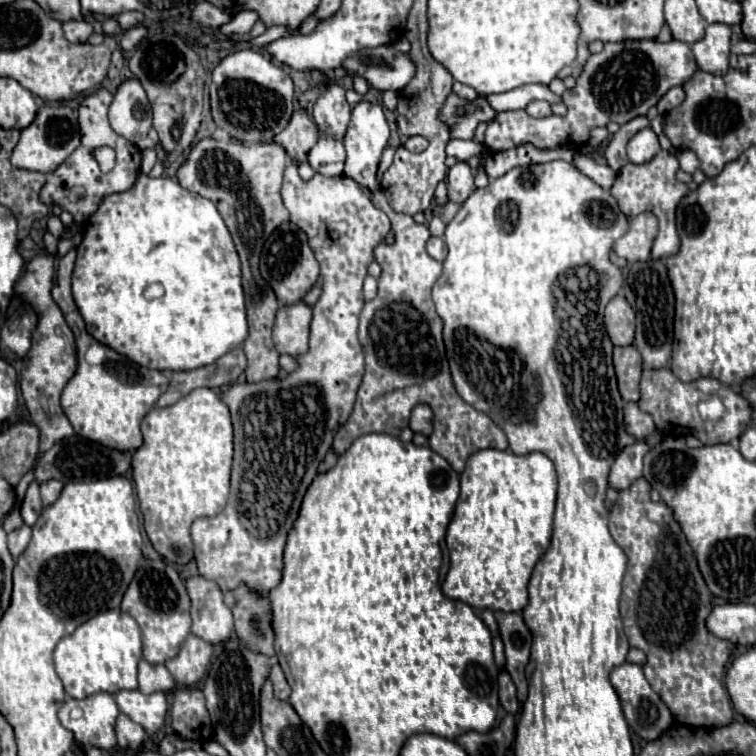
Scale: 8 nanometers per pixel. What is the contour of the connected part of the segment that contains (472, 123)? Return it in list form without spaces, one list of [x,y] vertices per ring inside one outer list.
[[[450,93],[446,103],[440,107],[440,119],[446,123],[446,127],[450,127],[450,135],[454,139],[472,139],[478,123],[490,123],[496,119],[496,115],[498,113],[482,95],[468,101],[456,93]]]

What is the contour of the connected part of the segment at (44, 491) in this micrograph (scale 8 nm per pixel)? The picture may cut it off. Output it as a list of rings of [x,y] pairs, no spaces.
[[[50,479],[50,481],[46,481],[46,483],[40,485],[40,495],[42,495],[44,507],[52,505],[52,503],[58,499],[58,495],[62,493],[62,487],[64,487],[64,485],[62,485],[60,481],[56,481],[56,479]]]

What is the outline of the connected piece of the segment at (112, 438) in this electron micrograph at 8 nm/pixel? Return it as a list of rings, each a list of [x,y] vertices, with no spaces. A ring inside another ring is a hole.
[[[72,249],[70,253],[66,253],[60,259],[58,281],[52,289],[52,297],[58,303],[58,307],[64,311],[66,323],[70,325],[70,329],[76,337],[76,347],[78,347],[78,371],[64,387],[62,409],[78,435],[82,435],[90,441],[96,441],[104,447],[110,447],[110,449],[136,451],[138,447],[142,447],[140,421],[156,405],[158,397],[168,389],[170,381],[162,371],[152,371],[148,367],[136,365],[136,363],[120,357],[114,351],[108,351],[108,357],[112,357],[112,359],[108,359],[108,363],[102,363],[102,365],[86,363],[84,355],[86,355],[88,347],[94,343],[94,337],[88,335],[84,319],[78,313],[78,307],[72,299],[70,277],[72,277],[74,261],[76,261],[76,249]]]

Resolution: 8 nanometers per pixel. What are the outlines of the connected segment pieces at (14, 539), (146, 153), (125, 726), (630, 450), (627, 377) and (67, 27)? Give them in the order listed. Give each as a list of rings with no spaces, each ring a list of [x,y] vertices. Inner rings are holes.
[[[22,525],[20,529],[16,529],[8,535],[8,549],[14,555],[14,559],[18,559],[24,553],[26,545],[30,543],[30,535],[32,535],[32,529],[28,525]]]
[[[144,149],[142,151],[142,167],[140,167],[140,171],[148,175],[150,169],[154,167],[154,163],[156,163],[156,151],[154,149]]]
[[[120,715],[116,721],[116,737],[118,737],[118,745],[122,749],[138,749],[144,741],[144,729],[140,725],[136,725],[134,721],[130,721],[126,715]]]
[[[636,441],[636,443],[624,447],[612,465],[610,487],[622,491],[622,489],[630,487],[632,481],[640,479],[642,477],[642,459],[644,459],[646,451],[650,451],[650,445],[646,441]]]
[[[634,345],[614,347],[614,369],[618,377],[618,389],[624,401],[640,399],[640,377],[642,377],[642,357]]]
[[[66,21],[62,23],[64,35],[70,43],[86,43],[92,35],[92,25],[86,21]]]

